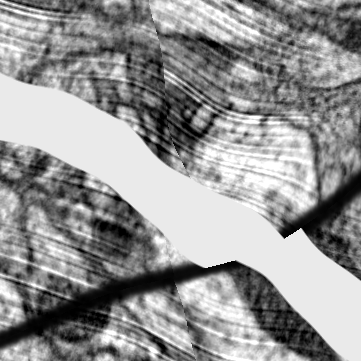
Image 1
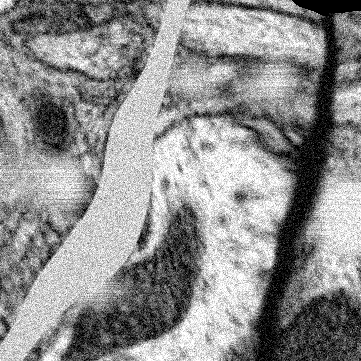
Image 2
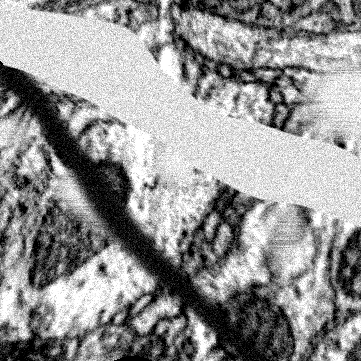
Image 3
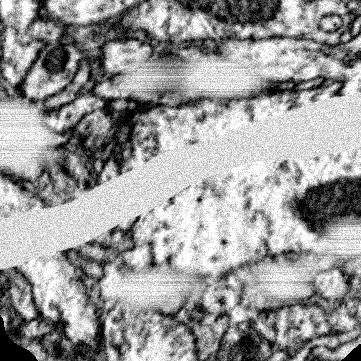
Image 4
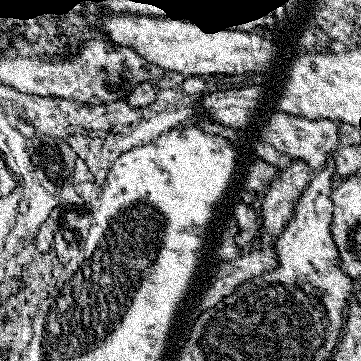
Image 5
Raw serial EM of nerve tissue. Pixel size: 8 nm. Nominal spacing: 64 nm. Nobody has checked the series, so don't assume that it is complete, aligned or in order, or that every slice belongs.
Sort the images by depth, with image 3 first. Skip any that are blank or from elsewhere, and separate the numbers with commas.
3, 5, 2, 1, 4

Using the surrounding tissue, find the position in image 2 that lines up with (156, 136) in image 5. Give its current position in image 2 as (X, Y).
(184, 121)

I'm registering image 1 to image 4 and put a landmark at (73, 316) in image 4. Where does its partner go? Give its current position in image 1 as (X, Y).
(233, 19)

